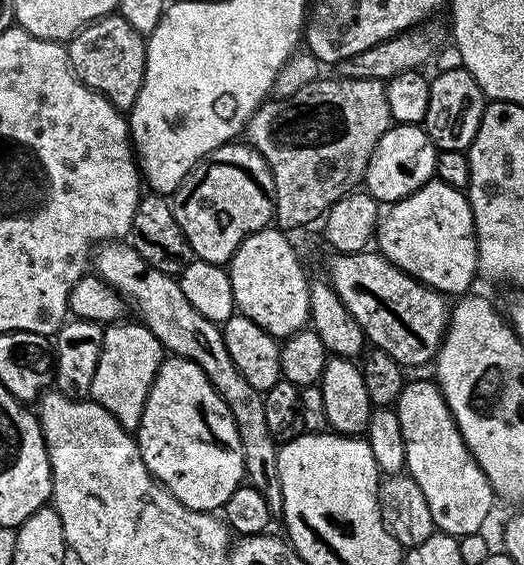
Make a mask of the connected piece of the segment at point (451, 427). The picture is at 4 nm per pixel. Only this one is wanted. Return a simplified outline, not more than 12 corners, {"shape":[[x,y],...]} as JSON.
{"shape":[[433,381],[396,411],[435,527],[479,533],[496,495]]}

